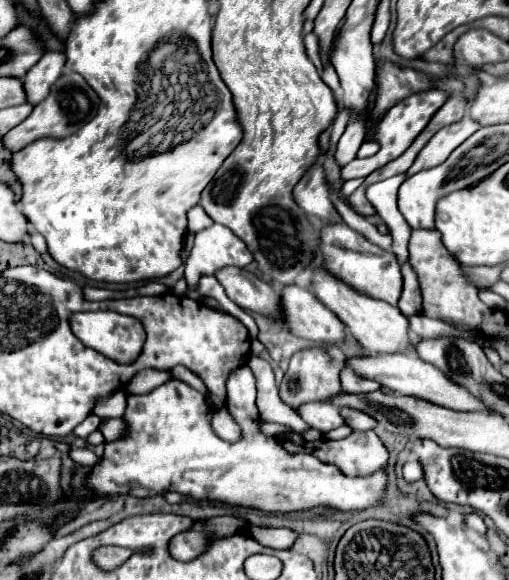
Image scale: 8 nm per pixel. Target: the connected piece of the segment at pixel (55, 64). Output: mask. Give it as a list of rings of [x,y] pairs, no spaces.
[[[46,52],[42,60],[24,76],[24,90],[32,106],[40,104],[40,100],[48,96],[52,84],[62,76],[64,64],[66,64],[64,52]]]

